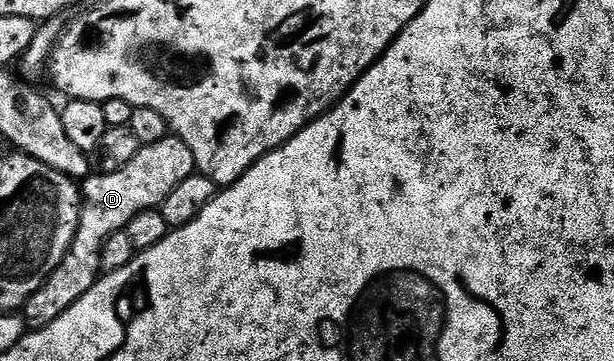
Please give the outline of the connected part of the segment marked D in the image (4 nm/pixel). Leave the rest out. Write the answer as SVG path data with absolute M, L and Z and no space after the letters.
M171 135L160 139L160 143L144 145L136 159L132 159L132 163L128 163L128 167L121 171L112 175L94 173L85 178L80 185L82 214L78 220L78 230L72 239L72 247L64 255L56 271L48 275L40 291L33 293L21 310L20 316L25 321L27 330L43 329L56 323L56 319L60 319L60 315L64 315L64 311L68 311L72 303L84 299L84 295L92 291L102 273L100 255L107 239L114 233L123 232L126 224L136 219L136 215L161 207L164 199L168 199L172 191L176 191L179 183L194 172L194 160L192 151L188 151L188 143Z

